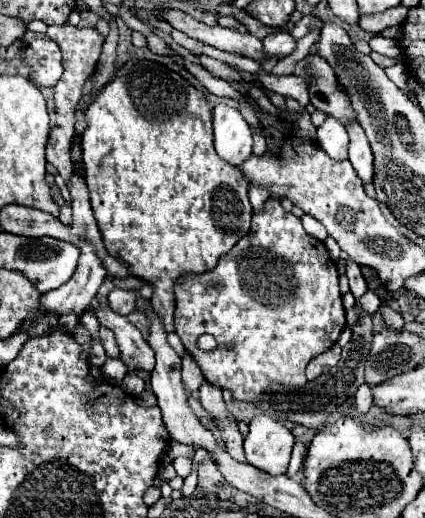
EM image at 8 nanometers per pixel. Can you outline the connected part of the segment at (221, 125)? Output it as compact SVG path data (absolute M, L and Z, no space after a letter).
M216 105L212 111L214 119L214 147L216 153L234 167L252 155L252 131L240 111L230 105Z

